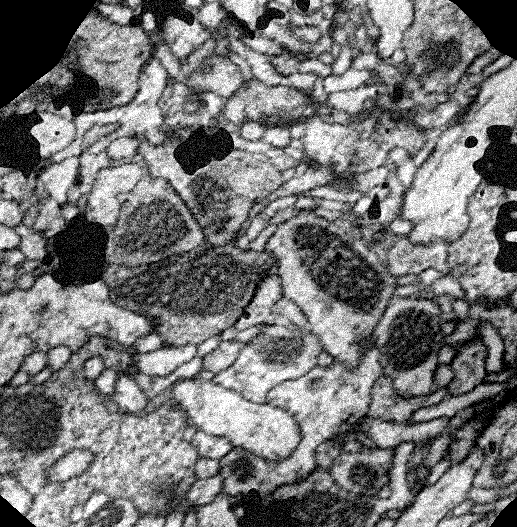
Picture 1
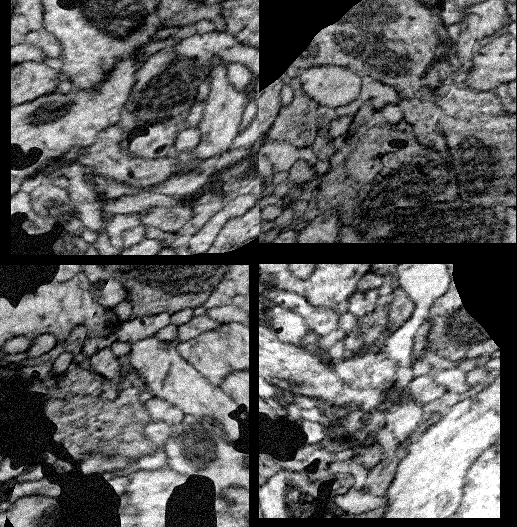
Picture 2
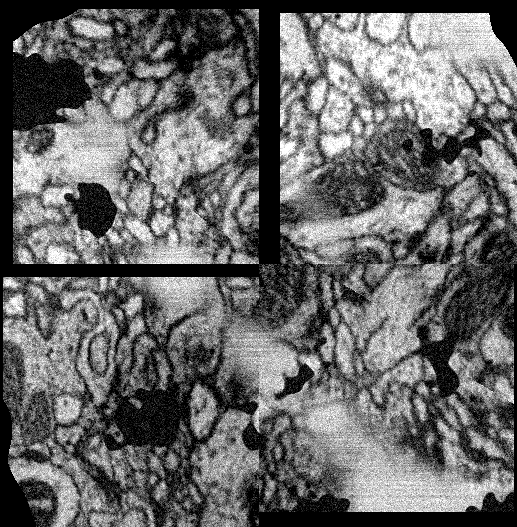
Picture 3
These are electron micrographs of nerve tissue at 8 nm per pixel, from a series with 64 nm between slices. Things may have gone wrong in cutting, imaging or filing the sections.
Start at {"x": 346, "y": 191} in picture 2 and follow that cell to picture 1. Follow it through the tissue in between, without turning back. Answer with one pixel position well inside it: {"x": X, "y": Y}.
{"x": 156, "y": 223}

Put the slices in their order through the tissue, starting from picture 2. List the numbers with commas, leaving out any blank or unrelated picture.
2, 1, 3

